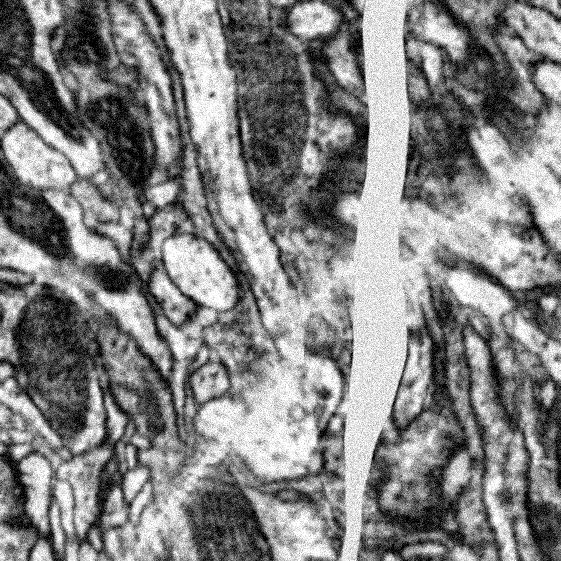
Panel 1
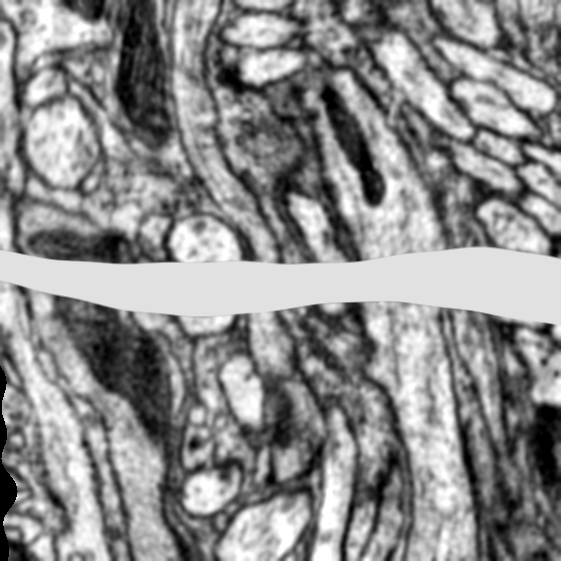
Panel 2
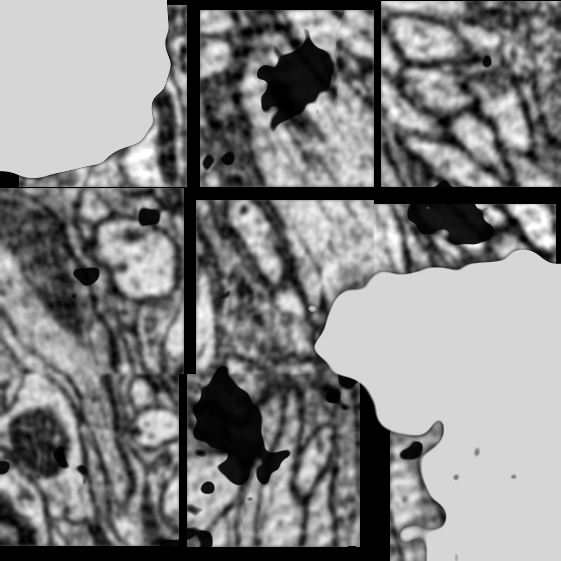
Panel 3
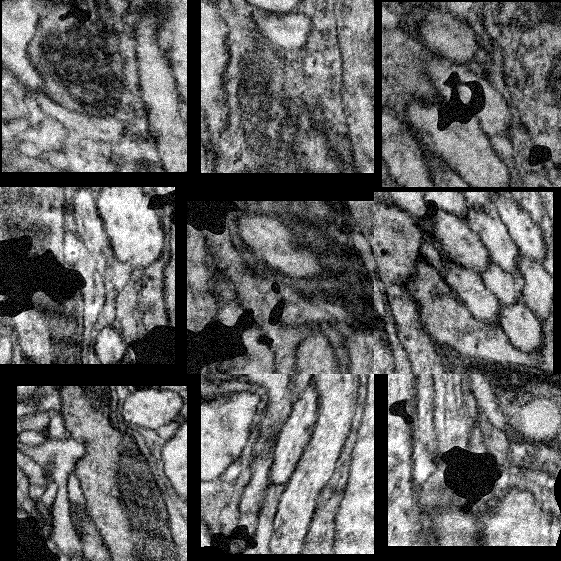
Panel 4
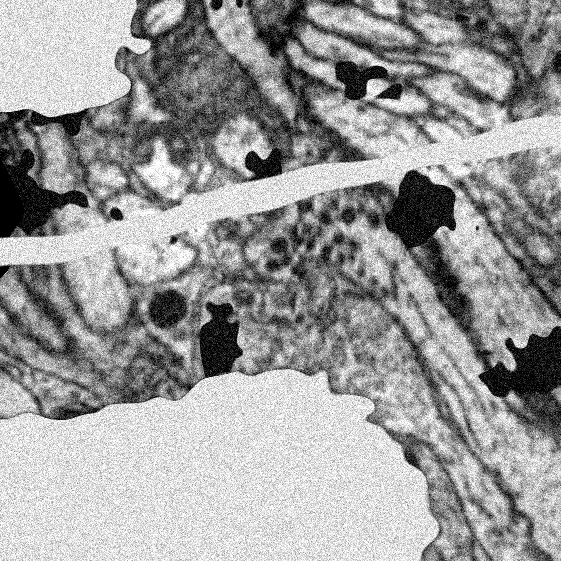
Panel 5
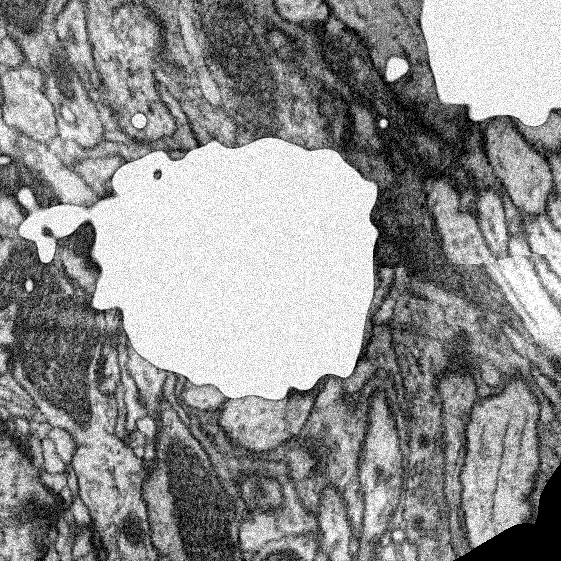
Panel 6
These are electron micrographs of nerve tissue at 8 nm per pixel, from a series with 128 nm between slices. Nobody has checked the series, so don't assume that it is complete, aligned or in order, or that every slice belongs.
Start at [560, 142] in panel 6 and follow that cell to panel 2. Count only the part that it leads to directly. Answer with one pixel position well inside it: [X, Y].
[531, 95]

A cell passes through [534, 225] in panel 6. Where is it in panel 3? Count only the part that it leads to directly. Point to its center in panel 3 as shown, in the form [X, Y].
[481, 140]

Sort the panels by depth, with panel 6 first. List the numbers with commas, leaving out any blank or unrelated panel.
6, 1, 4, 2, 3, 5

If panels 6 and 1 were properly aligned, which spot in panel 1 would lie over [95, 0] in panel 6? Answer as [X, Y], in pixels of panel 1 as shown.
[95, 39]

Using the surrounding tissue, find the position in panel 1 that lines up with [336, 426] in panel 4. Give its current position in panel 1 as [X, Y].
[445, 409]

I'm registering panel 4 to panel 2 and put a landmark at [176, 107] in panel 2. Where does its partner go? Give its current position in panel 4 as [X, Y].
[115, 53]

